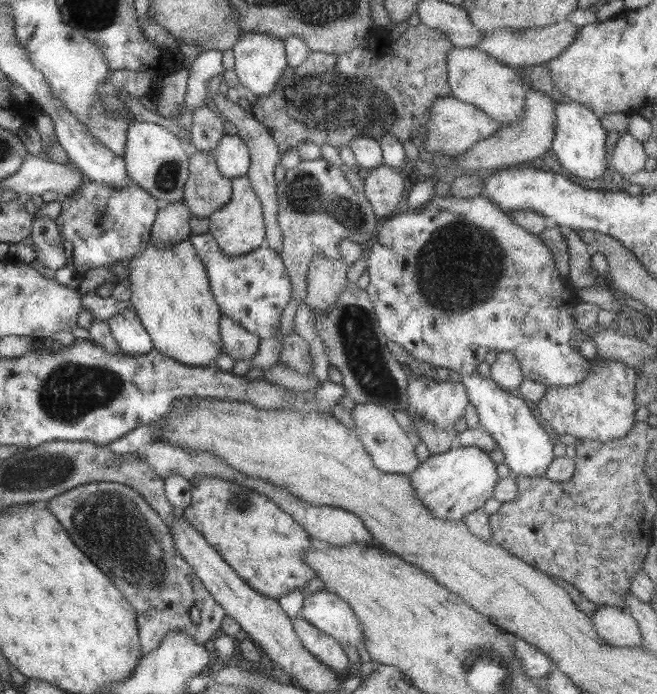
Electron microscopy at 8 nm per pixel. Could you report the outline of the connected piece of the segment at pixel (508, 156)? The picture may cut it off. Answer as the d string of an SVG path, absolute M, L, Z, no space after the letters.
M527 88L525 95L525 110L523 117L517 122L509 123L498 129L492 136L473 144L465 152L457 154L451 160L451 169L444 172L453 173L453 169L469 168L471 172L478 168L488 168L491 170L519 167L519 164L525 164L537 156L542 156L550 148L554 138L553 124L553 99L541 91L533 91Z

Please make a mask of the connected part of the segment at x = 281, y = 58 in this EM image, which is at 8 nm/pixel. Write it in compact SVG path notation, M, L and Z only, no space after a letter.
M243 33L231 47L235 59L234 70L240 87L249 90L256 97L269 95L279 81L280 74L287 67L286 55L284 54L284 40L273 38L271 35Z

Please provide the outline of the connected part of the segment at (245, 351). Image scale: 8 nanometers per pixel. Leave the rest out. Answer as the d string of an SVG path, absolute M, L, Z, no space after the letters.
M223 314L219 317L218 336L223 344L223 353L234 361L251 360L257 352L259 336L249 333L231 317Z

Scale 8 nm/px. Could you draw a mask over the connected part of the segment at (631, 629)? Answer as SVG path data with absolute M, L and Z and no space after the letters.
M597 607L590 620L595 633L612 647L639 647L641 644L637 623L619 607Z

